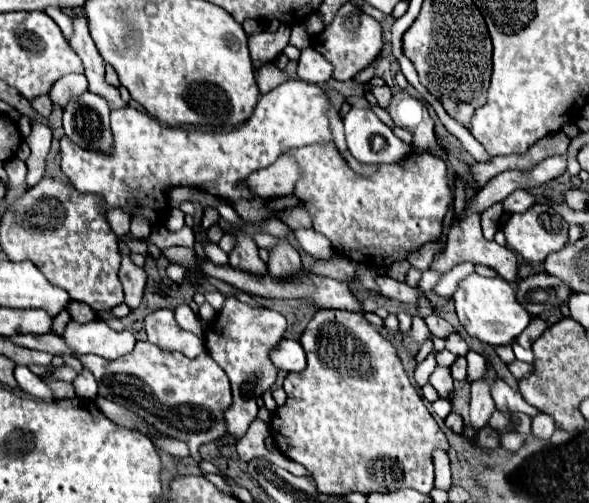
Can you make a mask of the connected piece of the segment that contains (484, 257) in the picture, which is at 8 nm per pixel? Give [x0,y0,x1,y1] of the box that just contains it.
[431,214,517,284]

